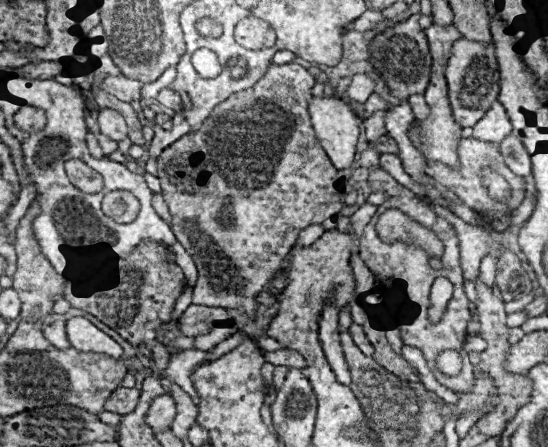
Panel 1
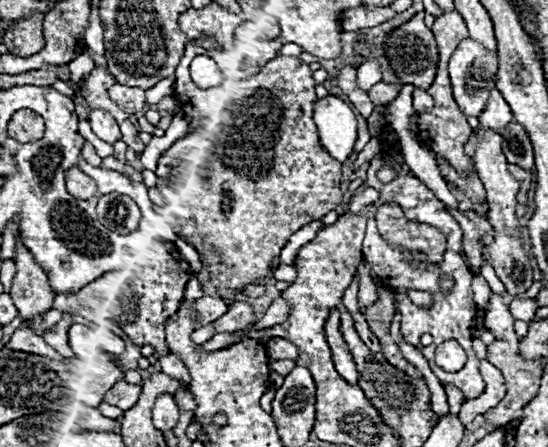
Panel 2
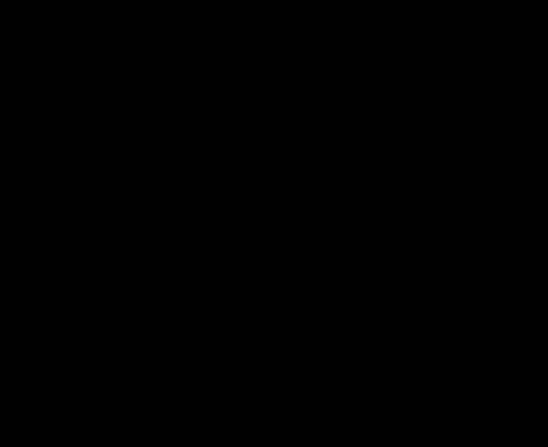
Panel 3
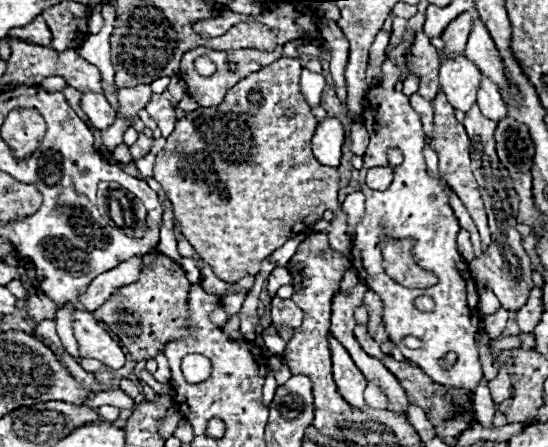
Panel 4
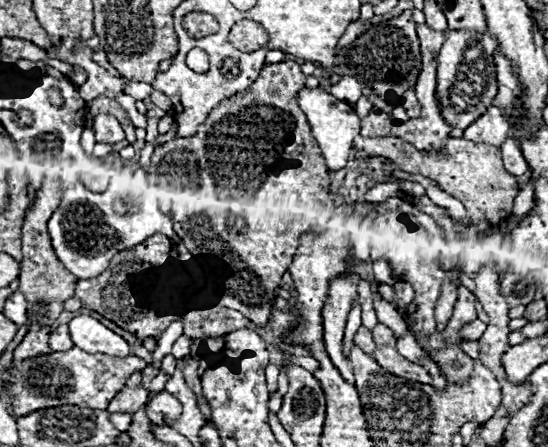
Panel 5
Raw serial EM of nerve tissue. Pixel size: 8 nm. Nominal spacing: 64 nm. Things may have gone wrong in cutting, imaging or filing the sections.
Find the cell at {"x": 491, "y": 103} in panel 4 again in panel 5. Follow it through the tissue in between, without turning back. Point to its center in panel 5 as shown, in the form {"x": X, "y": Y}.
{"x": 491, "y": 129}

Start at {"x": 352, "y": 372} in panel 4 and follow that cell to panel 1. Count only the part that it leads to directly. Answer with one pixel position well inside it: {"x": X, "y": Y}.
{"x": 329, "y": 325}

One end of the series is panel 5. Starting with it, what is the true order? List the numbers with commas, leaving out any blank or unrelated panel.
5, 1, 2, 4

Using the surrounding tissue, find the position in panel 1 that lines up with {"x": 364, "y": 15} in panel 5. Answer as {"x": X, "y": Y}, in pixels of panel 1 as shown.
{"x": 370, "y": 16}

